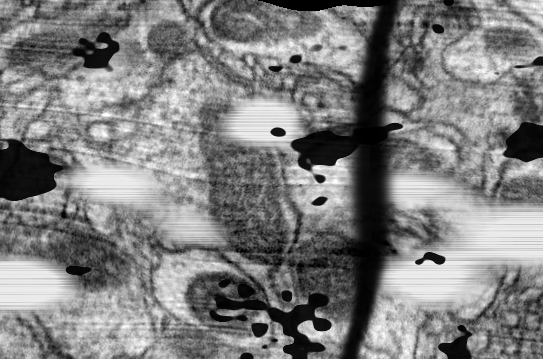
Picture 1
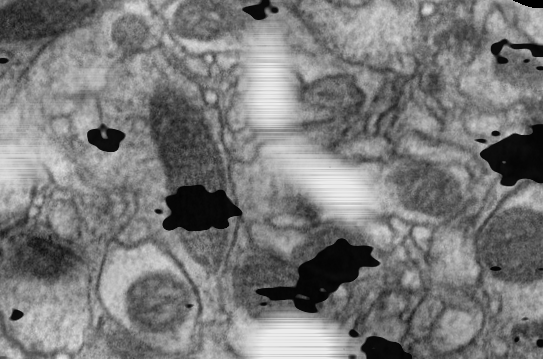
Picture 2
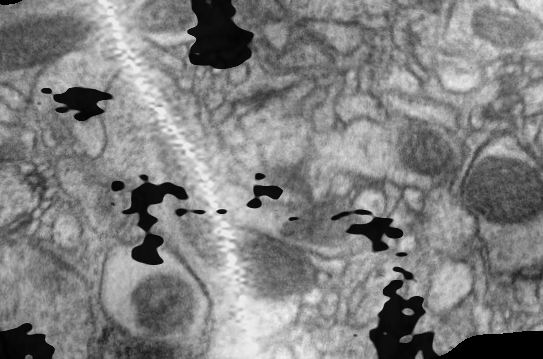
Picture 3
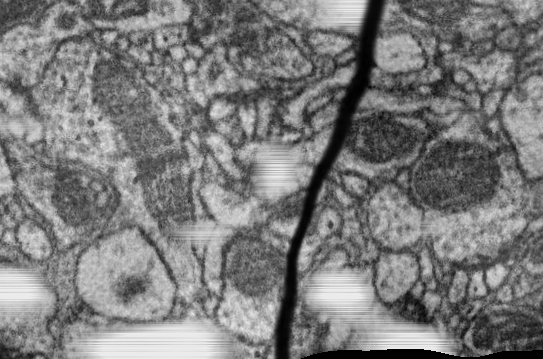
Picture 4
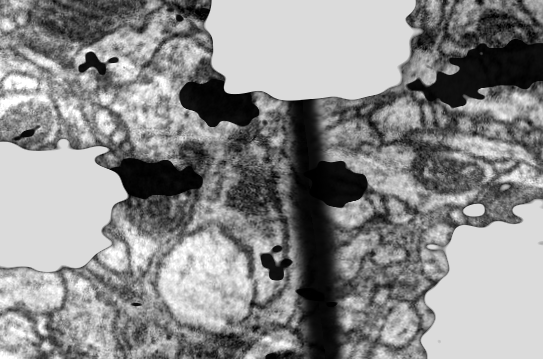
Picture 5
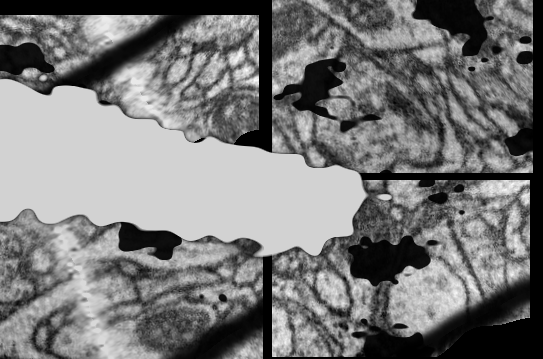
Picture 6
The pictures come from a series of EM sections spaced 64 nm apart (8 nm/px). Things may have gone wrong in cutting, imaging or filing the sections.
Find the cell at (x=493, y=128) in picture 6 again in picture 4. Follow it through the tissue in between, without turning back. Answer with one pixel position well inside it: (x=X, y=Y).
(x=223, y=107)

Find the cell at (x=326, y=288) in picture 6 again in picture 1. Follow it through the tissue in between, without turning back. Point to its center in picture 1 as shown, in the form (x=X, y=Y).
(x=101, y=215)

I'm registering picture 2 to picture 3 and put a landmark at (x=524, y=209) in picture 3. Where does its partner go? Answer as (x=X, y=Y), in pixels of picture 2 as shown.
(x=533, y=267)

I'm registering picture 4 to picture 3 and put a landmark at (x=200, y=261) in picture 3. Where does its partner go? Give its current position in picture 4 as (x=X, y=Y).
(x=167, y=248)

